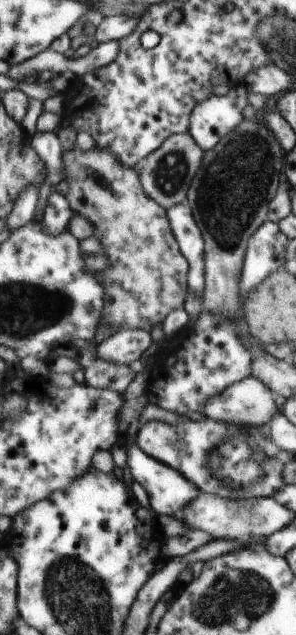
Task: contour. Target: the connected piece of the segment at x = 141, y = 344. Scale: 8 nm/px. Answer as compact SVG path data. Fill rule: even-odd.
M119 330L98 345L98 355L110 364L128 365L139 361L153 339L145 330Z

